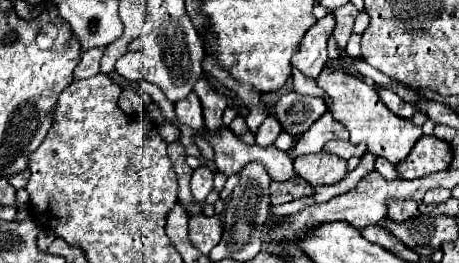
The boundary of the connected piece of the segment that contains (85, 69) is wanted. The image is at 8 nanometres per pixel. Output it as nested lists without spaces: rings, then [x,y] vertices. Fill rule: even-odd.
[[[105,47],[85,51],[83,57],[81,57],[81,63],[75,67],[73,77],[75,77],[75,79],[87,79],[87,77],[97,75],[97,73],[101,71],[101,57],[103,57],[103,51],[105,51]]]

